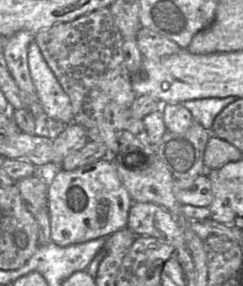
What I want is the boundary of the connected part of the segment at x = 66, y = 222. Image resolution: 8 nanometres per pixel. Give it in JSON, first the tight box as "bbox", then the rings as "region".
{"bbox":[48,159,133,246],"region":[[[100,159],[72,171],[59,170],[48,191],[52,241],[61,246],[83,243],[127,226],[133,200],[110,159]]]}

